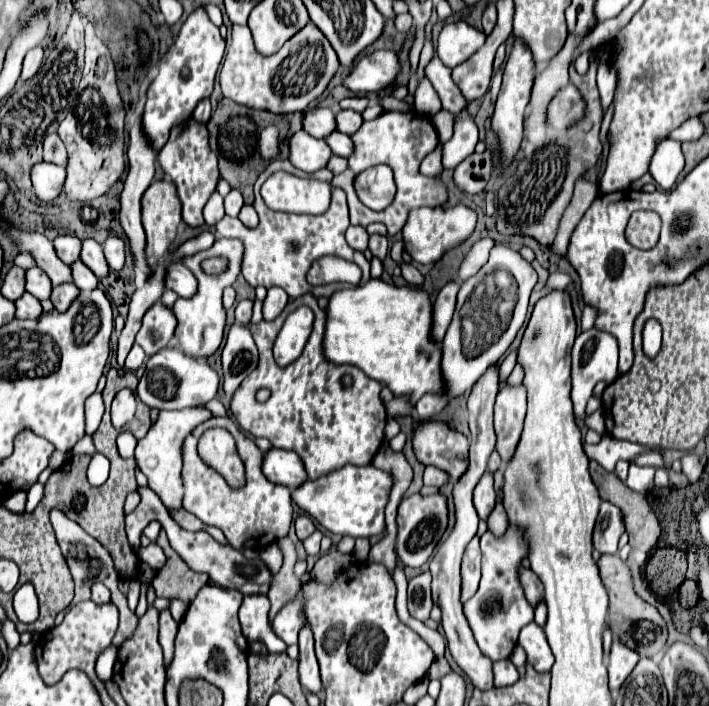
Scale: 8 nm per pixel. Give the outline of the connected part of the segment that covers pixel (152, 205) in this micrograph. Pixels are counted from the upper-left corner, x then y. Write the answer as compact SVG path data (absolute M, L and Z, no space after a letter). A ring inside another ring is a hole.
M152 182L142 196L142 224L148 238L146 260L150 266L170 250L180 222L180 200L174 182Z

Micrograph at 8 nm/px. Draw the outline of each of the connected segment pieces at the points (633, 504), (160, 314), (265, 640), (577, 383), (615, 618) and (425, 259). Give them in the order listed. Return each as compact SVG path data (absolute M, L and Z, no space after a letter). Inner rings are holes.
M590 460L590 476L592 476L592 480L594 480L594 484L596 484L598 492L600 492L600 498L606 500L606 502L610 502L610 504L614 504L614 506L618 506L618 508L622 510L624 526L626 526L626 532L628 532L628 536L630 536L630 542L628 542L628 544L630 544L632 548L642 550L642 552L650 552L650 550L656 546L662 528L660 528L660 524L658 524L656 514L652 512L650 504L648 504L646 496L636 494L634 490L626 488L626 484L624 484L614 472L606 472L606 470L604 470L602 466L598 466L594 460Z
M156 302L142 318L142 328L136 334L136 344L144 348L146 356L152 356L168 346L170 338L174 336L174 328L176 320L172 310L166 308L162 302Z
M264 594L244 596L244 602L238 612L242 634L250 644L262 642L270 653L285 652L286 644L274 634L274 630L270 626L268 610L270 610L268 596L264 596Z
M590 328L582 334L576 336L576 342L572 346L572 402L574 402L574 416L584 420L584 424L602 434L604 432L604 422L596 420L594 416L586 414L586 402L592 396L592 388L596 386L596 382L604 380L606 384L614 382L618 378L618 344L614 340L614 336L598 332L596 328Z
M602 554L600 560L598 560L596 564L598 564L598 570L600 570L602 584L606 586L608 596L610 596L610 608L608 608L610 616L608 616L606 626L612 630L614 638L618 638L618 640L620 640L622 644L626 644L628 648L636 650L640 656L646 656L646 658L654 658L654 656L658 656L658 654L664 650L664 646L666 646L666 638L668 638L666 622L662 620L662 616L658 614L658 610L656 610L654 606L646 604L646 602L634 592L634 588L632 588L632 578L630 578L630 570L628 570L626 562L620 560L618 556ZM642 620L644 620L644 622L650 622L650 624L656 626L656 632L658 632L658 646L634 646L634 632L632 632L632 628L634 628L636 624L640 624Z
M458 204L454 208L414 208L408 214L408 220L402 228L404 250L412 256L412 260L420 264L430 264L442 258L446 250L452 250L460 242L464 242L476 226L476 212Z

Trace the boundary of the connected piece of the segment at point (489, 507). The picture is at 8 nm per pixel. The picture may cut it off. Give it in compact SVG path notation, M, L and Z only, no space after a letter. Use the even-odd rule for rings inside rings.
M484 472L484 476L480 478L480 482L474 488L474 506L482 520L486 520L490 512L494 510L494 498L496 498L496 492L494 492L492 474Z

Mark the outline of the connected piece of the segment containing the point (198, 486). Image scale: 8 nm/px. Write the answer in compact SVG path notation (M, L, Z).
M212 416L210 420L198 424L188 438L182 444L182 484L184 484L184 498L182 498L182 508L196 514L204 524L208 526L216 526L224 532L226 540L238 548L252 548L256 552L264 550L266 546L270 546L274 540L284 538L290 530L290 524L293 519L292 500L290 500L290 490L282 484L274 484L268 482L266 476L262 476L260 464L262 464L262 452L256 448L256 444L238 428L228 428L236 440L238 446L238 454L246 466L246 480L258 480L258 508L246 508L248 506L248 484L242 488L230 488L224 480L222 474L218 474L214 468L210 468L208 464L202 462L202 458L198 456L196 444L198 438L202 436L204 430L212 428L212 426L236 426L236 422L232 418L218 418Z

